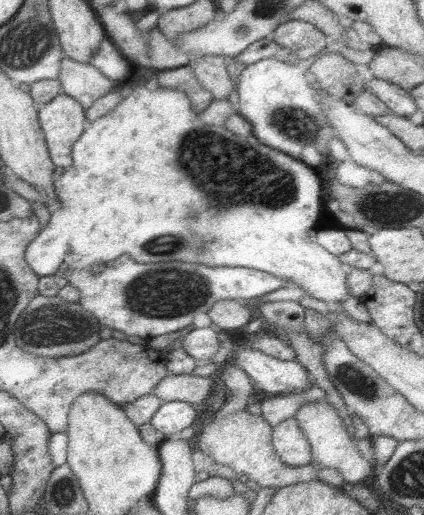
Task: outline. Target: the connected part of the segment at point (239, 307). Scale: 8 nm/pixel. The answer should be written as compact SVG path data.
M221 300L207 310L207 316L221 330L235 330L247 326L251 320L251 308L241 300Z

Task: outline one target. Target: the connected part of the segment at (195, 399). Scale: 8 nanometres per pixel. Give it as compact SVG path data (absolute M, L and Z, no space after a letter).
M177 374L167 376L157 382L155 396L165 402L187 402L191 406L203 404L203 400L209 396L213 386L213 378L201 378L191 374Z

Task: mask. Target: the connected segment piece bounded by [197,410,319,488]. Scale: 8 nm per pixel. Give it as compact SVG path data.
M247 410L237 414L213 420L199 434L199 452L205 452L213 458L213 462L233 468L237 474L257 482L261 488L285 488L299 482L317 480L317 464L305 464L299 468L291 468L283 464L273 448L273 426L263 420L263 416L253 416Z

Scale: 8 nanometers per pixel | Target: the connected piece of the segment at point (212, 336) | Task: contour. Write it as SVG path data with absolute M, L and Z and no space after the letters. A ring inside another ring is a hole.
M195 328L187 332L181 340L181 348L185 350L185 354L199 364L209 362L223 344L225 342L219 342L217 334L211 328Z

